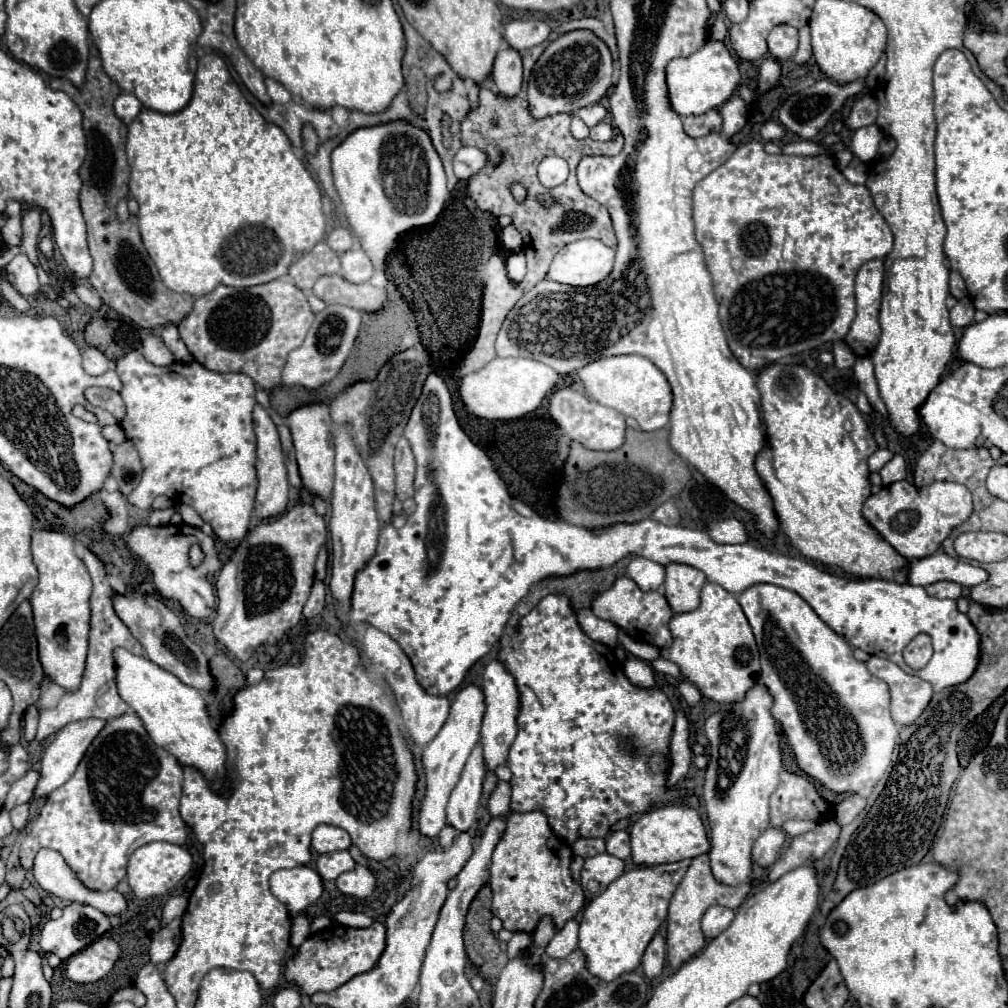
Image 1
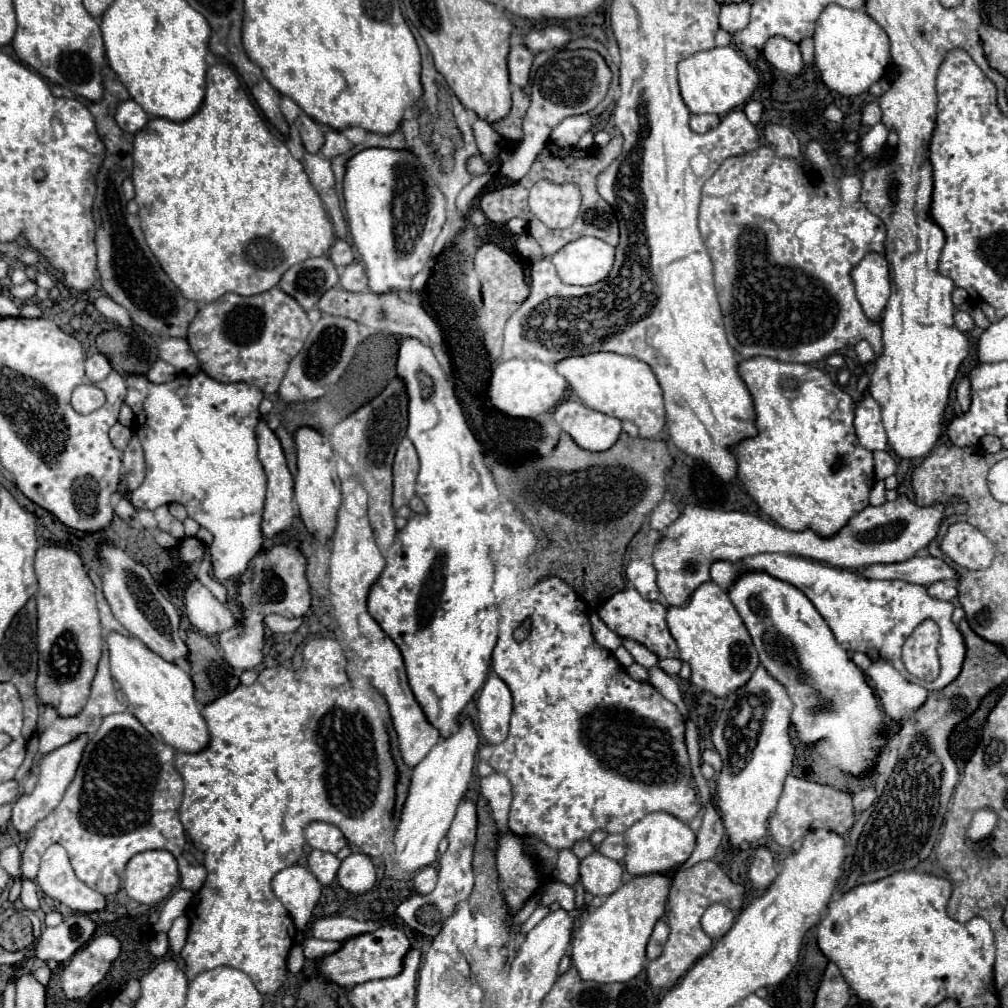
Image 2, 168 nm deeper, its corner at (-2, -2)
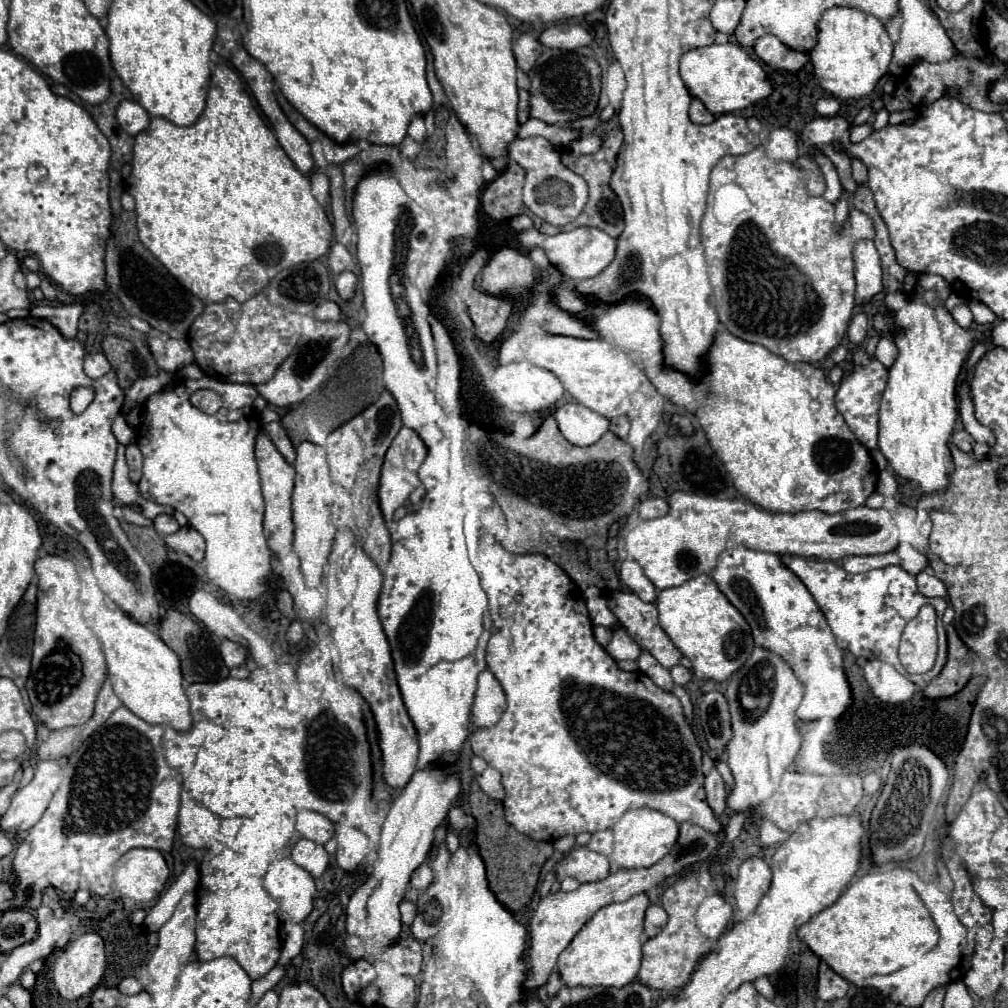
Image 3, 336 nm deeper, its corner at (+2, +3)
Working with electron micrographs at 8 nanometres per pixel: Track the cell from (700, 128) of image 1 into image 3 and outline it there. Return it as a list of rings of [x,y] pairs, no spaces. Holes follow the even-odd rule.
[[[693,98],[693,102],[691,102],[689,116],[691,116],[691,122],[695,122],[695,124],[711,124],[715,120],[715,116],[697,98]]]

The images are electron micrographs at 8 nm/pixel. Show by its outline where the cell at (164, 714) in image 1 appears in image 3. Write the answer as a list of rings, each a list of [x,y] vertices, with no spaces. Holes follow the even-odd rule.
[[[75,538],[75,548],[73,550],[65,550],[63,553],[59,554],[46,554],[38,557],[43,558],[43,556],[59,556],[59,558],[65,558],[65,560],[71,560],[73,564],[75,564],[75,570],[77,570],[77,578],[79,578],[79,600],[81,600],[81,606],[83,606],[83,618],[85,618],[85,622],[87,622],[87,626],[91,628],[91,632],[95,632],[95,638],[99,638],[99,646],[101,646],[101,650],[103,650],[103,658],[107,660],[107,670],[109,670],[109,680],[111,680],[111,684],[113,684],[113,690],[115,690],[115,694],[117,694],[117,698],[135,714],[135,716],[139,716],[141,720],[145,720],[145,722],[149,722],[149,724],[165,724],[165,726],[171,726],[171,728],[175,728],[175,730],[189,730],[191,728],[191,722],[193,722],[193,718],[191,718],[191,712],[189,712],[189,700],[187,700],[187,696],[185,696],[185,690],[183,690],[183,676],[181,676],[181,670],[179,670],[179,658],[177,658],[177,654],[155,634],[155,630],[151,630],[149,626],[145,626],[145,624],[141,624],[141,622],[135,622],[127,612],[123,612],[123,610],[119,610],[119,608],[115,605],[115,603],[107,598],[101,589],[99,588],[99,584],[97,582],[97,578],[95,578],[95,574],[93,574],[93,568],[91,568],[91,560],[89,560],[89,554],[87,554],[87,550],[85,550],[85,546],[80,545]]]

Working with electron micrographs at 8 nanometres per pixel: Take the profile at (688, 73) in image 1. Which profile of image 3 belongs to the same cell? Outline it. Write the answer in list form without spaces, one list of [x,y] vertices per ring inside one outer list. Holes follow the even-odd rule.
[[[735,42],[689,50],[681,58],[681,78],[685,80],[691,96],[699,98],[716,116],[743,110],[763,98],[769,98],[773,92],[761,64]]]

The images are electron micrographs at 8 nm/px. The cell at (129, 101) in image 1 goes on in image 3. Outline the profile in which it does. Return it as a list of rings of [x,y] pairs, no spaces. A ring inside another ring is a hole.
[[[123,100],[119,104],[117,120],[119,120],[121,128],[131,136],[143,132],[149,126],[149,114],[133,100]]]

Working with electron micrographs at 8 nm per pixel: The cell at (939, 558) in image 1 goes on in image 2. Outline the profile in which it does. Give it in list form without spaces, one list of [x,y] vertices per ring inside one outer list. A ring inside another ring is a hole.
[[[925,555],[913,557],[903,563],[889,563],[889,565],[871,565],[865,569],[865,577],[869,579],[901,579],[915,585],[931,585],[937,581],[957,581],[959,575],[951,569],[943,559]]]

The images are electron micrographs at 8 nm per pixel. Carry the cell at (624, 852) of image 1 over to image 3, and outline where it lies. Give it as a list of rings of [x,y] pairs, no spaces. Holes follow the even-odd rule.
[[[603,830],[603,832],[595,832],[587,844],[589,850],[593,852],[599,852],[599,854],[605,854],[609,856],[611,854],[611,846],[613,846],[613,834],[611,830]]]

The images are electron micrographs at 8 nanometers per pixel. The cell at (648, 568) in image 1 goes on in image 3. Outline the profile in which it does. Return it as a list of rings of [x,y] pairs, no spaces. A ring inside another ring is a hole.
[[[625,560],[625,562],[621,564],[619,576],[621,576],[621,582],[623,582],[633,594],[637,594],[643,602],[653,602],[653,600],[657,598],[655,586],[653,586],[651,580],[643,574],[641,566],[639,566],[635,560]]]

